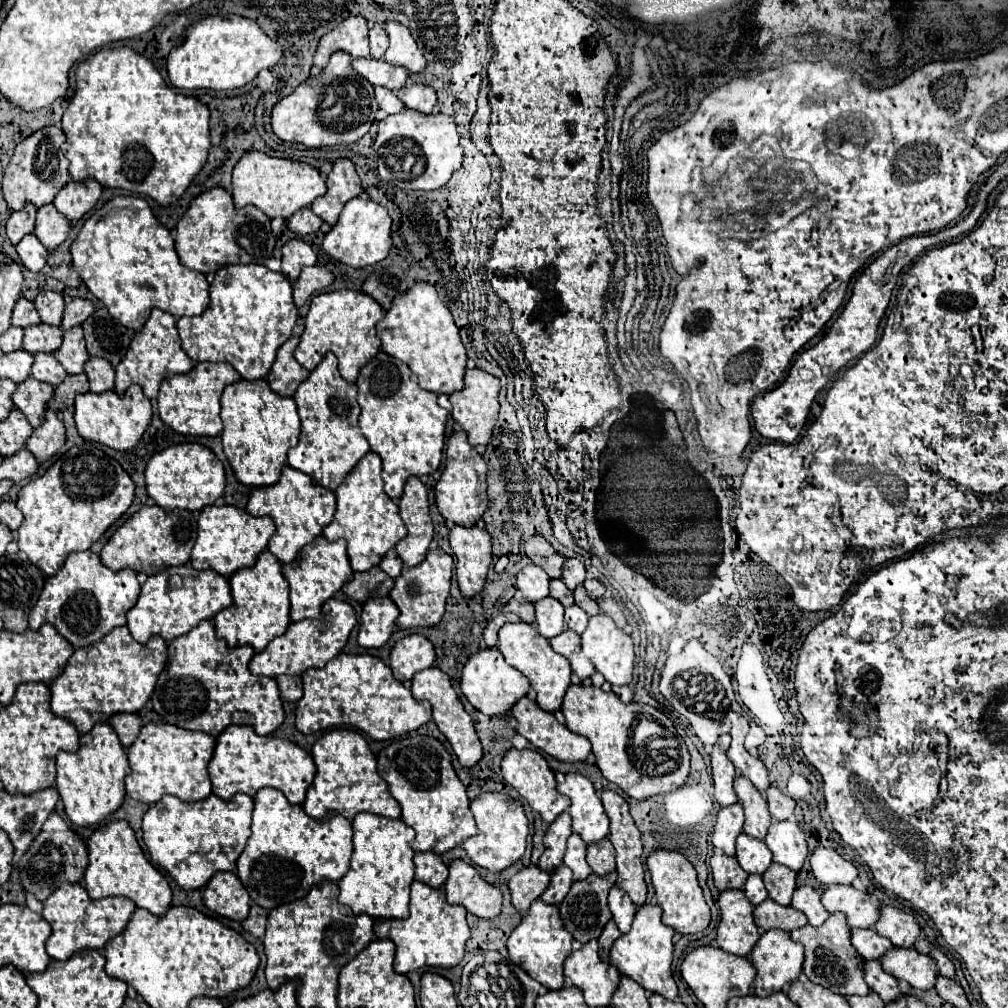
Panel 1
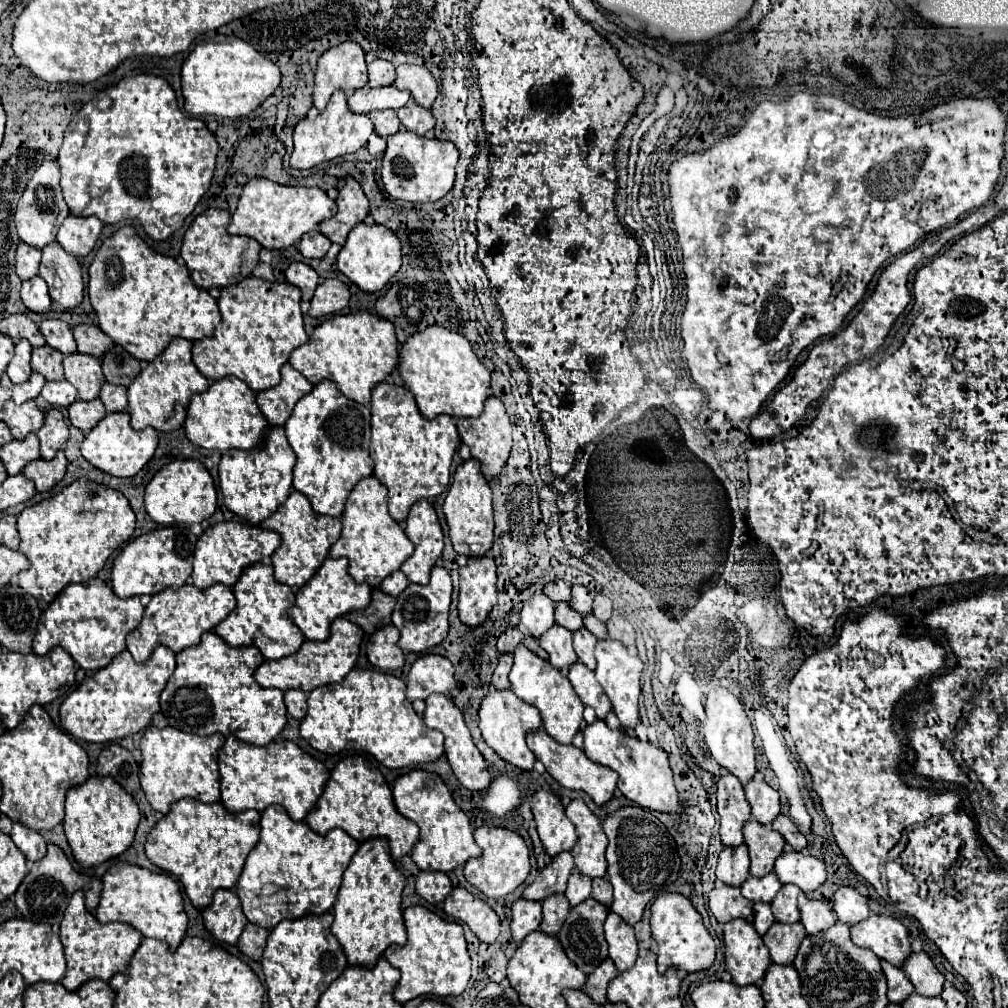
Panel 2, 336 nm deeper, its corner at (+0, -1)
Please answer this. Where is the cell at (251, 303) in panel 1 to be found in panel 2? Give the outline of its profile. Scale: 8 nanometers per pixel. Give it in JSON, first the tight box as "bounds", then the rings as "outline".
{"bounds":[193,275,309,391],"outline":[[[253,275],[231,287],[225,287],[217,301],[221,311],[219,329],[215,335],[193,343],[193,363],[209,381],[235,375],[253,391],[275,387],[279,383],[281,365],[289,361],[293,349],[309,339],[303,329],[299,301],[301,293],[295,289],[295,285],[273,283]]]}

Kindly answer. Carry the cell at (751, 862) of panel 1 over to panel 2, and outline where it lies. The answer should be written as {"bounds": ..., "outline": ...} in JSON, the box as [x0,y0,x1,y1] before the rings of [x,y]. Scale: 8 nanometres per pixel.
{"bounds":[741,871,781,903],"outline":[[[773,871],[767,873],[765,877],[749,875],[747,881],[741,885],[743,897],[747,897],[751,901],[765,901],[765,903],[771,903],[779,889],[781,889],[781,881],[775,877]]]}

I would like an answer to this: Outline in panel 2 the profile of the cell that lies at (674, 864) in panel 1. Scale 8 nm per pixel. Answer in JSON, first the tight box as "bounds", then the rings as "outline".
{"bounds":[651,893,715,973],"outline":[[[663,893],[651,905],[651,935],[657,943],[657,967],[665,973],[667,967],[677,967],[685,971],[707,969],[715,959],[715,941],[707,931],[703,917],[693,907],[693,903],[681,893]]]}

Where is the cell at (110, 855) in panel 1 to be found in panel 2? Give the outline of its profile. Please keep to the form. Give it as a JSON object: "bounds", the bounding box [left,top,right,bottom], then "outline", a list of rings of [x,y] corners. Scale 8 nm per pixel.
{"bounds":[95,863,187,949],"outline":[[[117,863],[111,865],[103,875],[103,891],[99,907],[95,909],[95,917],[101,923],[123,921],[133,925],[143,933],[143,937],[155,937],[165,941],[175,949],[185,937],[187,915],[183,911],[183,897],[175,879],[165,873],[153,873],[139,865]]]}

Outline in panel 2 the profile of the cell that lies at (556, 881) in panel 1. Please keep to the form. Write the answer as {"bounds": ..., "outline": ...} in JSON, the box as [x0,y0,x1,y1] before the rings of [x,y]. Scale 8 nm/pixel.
{"bounds":[541,893,571,935],"outline":[[[557,893],[555,897],[547,897],[547,901],[543,901],[541,929],[549,935],[557,935],[569,909],[571,909],[571,905],[563,893]]]}

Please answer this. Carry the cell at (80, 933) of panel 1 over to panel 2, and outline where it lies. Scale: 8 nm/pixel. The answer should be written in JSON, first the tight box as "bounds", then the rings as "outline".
{"bounds":[61,893,143,991],"outline":[[[75,893],[71,899],[65,917],[61,921],[61,943],[65,949],[65,959],[67,959],[67,971],[61,979],[63,987],[67,991],[79,989],[89,979],[103,979],[109,981],[115,973],[123,971],[125,965],[131,961],[133,953],[137,951],[143,935],[137,929],[131,929],[131,925],[123,923],[99,923],[95,921],[95,915],[87,911],[83,893]]]}

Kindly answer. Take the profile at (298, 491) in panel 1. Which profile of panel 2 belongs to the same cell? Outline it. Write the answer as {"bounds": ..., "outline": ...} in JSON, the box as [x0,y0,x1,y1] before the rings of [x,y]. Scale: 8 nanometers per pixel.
{"bounds":[261,491,341,587],"outline":[[[293,491],[281,509],[277,509],[269,519],[261,521],[261,529],[271,529],[281,535],[281,545],[271,555],[275,567],[275,579],[291,587],[303,587],[305,581],[311,579],[311,575],[329,555],[329,547],[337,541],[341,533],[341,521],[337,517],[327,517],[327,515],[317,517],[307,497],[299,491]]]}

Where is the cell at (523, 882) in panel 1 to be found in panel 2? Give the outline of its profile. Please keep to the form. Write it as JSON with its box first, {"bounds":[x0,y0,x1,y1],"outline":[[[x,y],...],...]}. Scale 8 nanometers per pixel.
{"bounds":[511,899,541,943],"outline":[[[517,899],[511,907],[513,919],[511,919],[511,931],[513,939],[521,943],[527,933],[539,929],[541,923],[541,901],[527,901],[527,899]]]}

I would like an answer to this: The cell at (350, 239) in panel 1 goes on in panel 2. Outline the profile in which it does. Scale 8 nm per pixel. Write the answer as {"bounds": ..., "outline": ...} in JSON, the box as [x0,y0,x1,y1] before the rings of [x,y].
{"bounds":[337,223,401,293],"outline":[[[359,223],[359,225],[355,225],[355,229],[349,233],[345,245],[341,247],[341,251],[337,255],[337,267],[359,289],[363,289],[367,293],[375,293],[375,291],[383,289],[383,285],[399,271],[399,267],[401,267],[401,243],[399,243],[397,235],[385,225]]]}

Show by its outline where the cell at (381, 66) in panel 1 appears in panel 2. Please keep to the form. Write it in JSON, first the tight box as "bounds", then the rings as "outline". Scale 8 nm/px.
{"bounds":[347,85,411,113],"outline":[[[369,85],[363,89],[353,89],[347,93],[347,103],[355,113],[369,113],[373,109],[399,109],[409,101],[411,93],[405,89],[397,89],[395,85],[371,89]]]}

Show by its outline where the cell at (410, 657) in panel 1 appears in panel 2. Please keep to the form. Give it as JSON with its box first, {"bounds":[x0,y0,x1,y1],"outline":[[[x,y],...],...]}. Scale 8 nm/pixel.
{"bounds":[405,653,455,701],"outline":[[[427,653],[419,655],[411,665],[405,695],[409,701],[415,701],[415,699],[427,699],[431,693],[449,695],[453,687],[455,679],[451,661],[447,657]]]}

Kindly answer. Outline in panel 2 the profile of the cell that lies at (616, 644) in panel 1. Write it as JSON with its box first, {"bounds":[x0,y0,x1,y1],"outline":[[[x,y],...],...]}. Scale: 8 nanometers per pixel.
{"bounds":[595,637,643,727],"outline":[[[607,637],[603,641],[597,641],[595,645],[595,657],[597,657],[597,669],[595,677],[599,685],[603,687],[605,695],[611,699],[613,711],[617,713],[621,727],[635,727],[639,721],[639,695],[641,695],[641,671],[643,671],[643,661],[637,655],[631,655],[623,643]]]}

